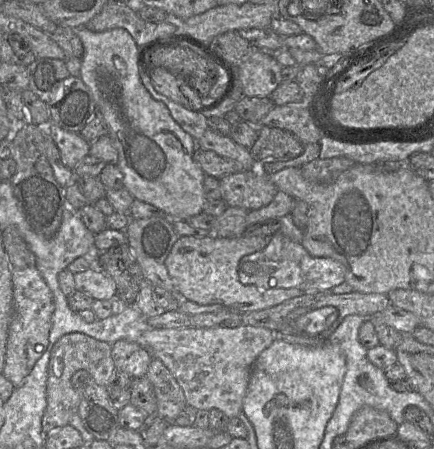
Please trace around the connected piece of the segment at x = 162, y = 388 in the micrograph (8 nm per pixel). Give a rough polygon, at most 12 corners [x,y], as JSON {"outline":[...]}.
{"outline":[[158,358],[146,376],[157,415],[175,423],[187,407],[183,389]]}

